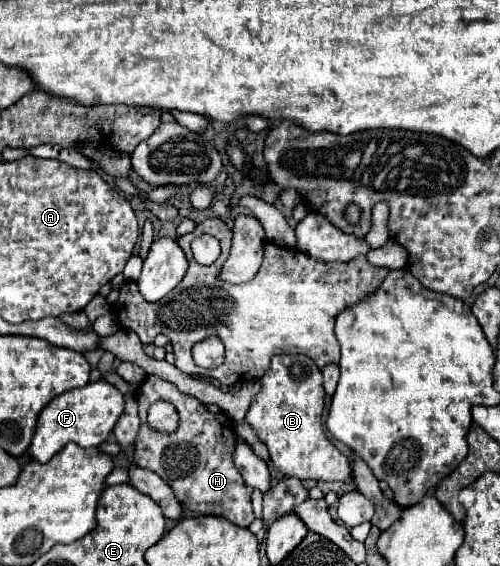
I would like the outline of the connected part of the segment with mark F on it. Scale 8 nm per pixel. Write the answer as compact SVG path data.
M103 380L89 382L83 388L59 394L39 414L37 430L29 446L29 456L43 464L49 462L67 442L75 442L83 448L99 446L113 432L115 420L119 420L121 412L123 412L123 394L113 384Z

